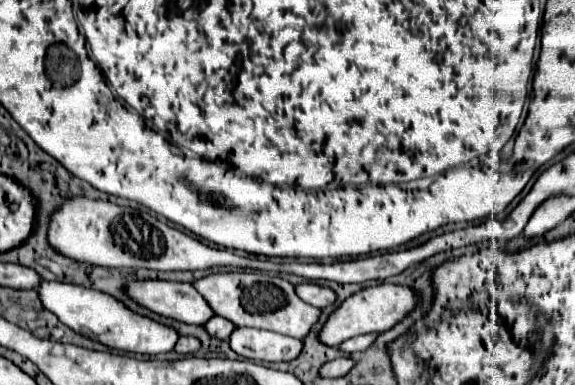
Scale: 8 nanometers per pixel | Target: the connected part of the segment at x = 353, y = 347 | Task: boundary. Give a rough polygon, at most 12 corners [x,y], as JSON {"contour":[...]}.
{"contour":[[363,334],[345,340],[337,348],[345,354],[361,352],[371,346],[377,334]]}

